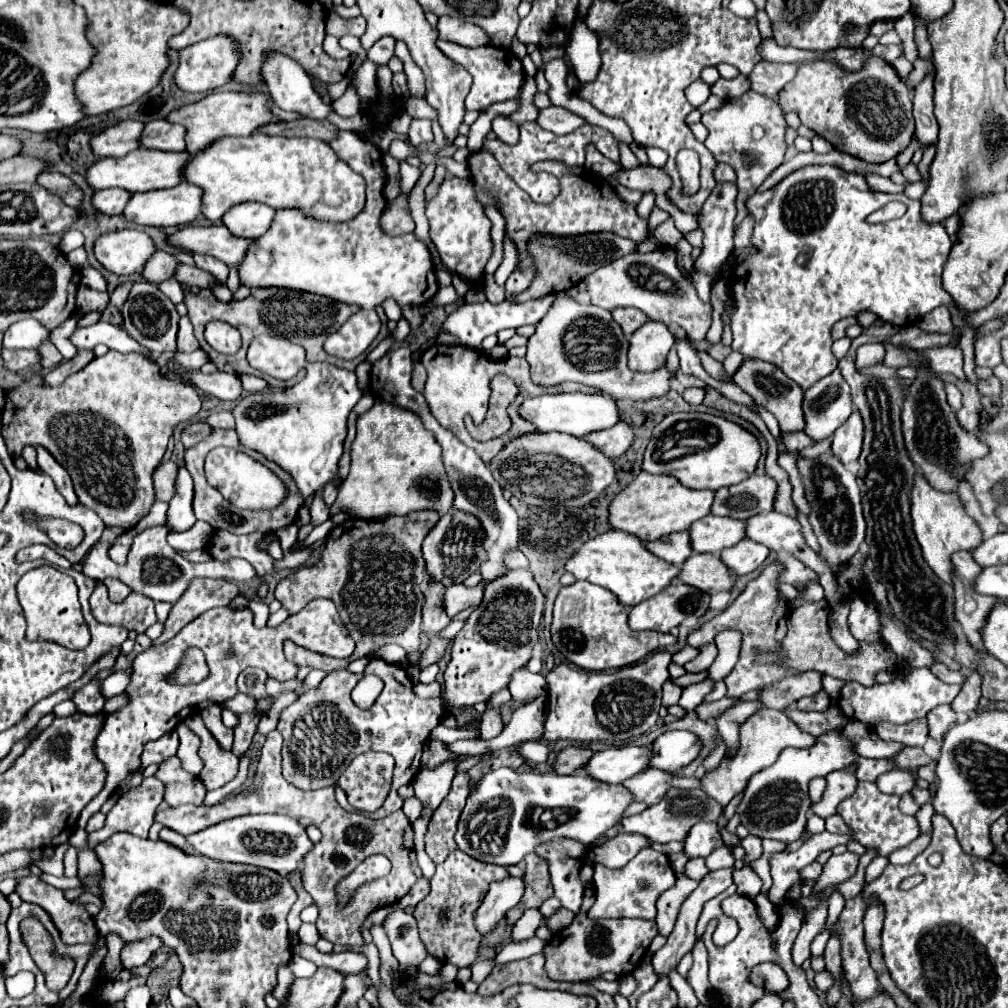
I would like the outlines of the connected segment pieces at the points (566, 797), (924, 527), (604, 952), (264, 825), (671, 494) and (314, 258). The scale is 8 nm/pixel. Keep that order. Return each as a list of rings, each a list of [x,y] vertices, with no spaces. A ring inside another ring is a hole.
[[[512,768],[488,772],[468,798],[454,836],[458,848],[476,860],[510,866],[520,864],[536,844],[556,836],[568,836],[584,844],[616,826],[634,796],[622,784],[608,784],[586,774],[518,774]]]
[[[916,476],[916,484],[912,490],[912,522],[916,540],[922,548],[922,556],[932,572],[946,584],[952,584],[952,570],[950,556],[958,550],[974,550],[982,544],[982,530],[974,518],[970,518],[960,502],[958,496],[940,492],[924,482],[922,476]]]
[[[584,896],[574,922],[568,928],[564,928],[564,932],[556,932],[544,946],[542,952],[546,956],[546,972],[548,976],[552,976],[552,980],[580,982],[598,978],[604,972],[614,972],[616,976],[632,974],[634,968],[646,956],[650,942],[658,934],[656,922],[650,920],[636,920],[636,918],[588,920],[586,914],[592,904],[594,896]]]
[[[258,814],[240,816],[236,820],[224,820],[224,824],[214,824],[204,832],[188,836],[188,842],[194,846],[196,852],[204,856],[270,868],[282,876],[296,872],[300,860],[306,856],[306,852],[312,850],[312,842],[306,834],[306,828],[286,814]]]
[[[648,472],[638,474],[610,504],[610,526],[616,530],[630,532],[640,540],[658,540],[662,536],[688,530],[692,522],[710,514],[714,502],[712,490],[690,490],[680,484],[674,476],[652,476]]]
[[[340,132],[340,136],[330,144],[340,158],[366,180],[366,206],[352,222],[344,224],[316,224],[316,220],[308,220],[306,216],[300,216],[300,212],[284,210],[276,212],[272,228],[268,234],[256,240],[252,248],[248,250],[248,256],[238,266],[240,282],[252,286],[282,286],[302,292],[312,292],[318,296],[326,296],[336,302],[344,304],[356,304],[360,308],[374,308],[382,304],[386,298],[392,298],[398,302],[398,306],[424,306],[428,304],[434,294],[438,292],[438,282],[434,274],[434,264],[430,258],[428,248],[414,238],[414,234],[408,236],[384,236],[380,230],[380,212],[386,208],[386,198],[382,194],[386,174],[382,168],[382,154],[380,150],[364,136],[358,136],[354,132]]]

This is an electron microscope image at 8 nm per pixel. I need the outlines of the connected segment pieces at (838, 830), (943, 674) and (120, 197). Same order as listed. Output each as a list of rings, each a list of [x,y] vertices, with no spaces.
[[[838,814],[826,818],[826,830],[832,832],[832,834],[846,834],[846,836],[852,836],[850,828],[848,828],[846,822],[842,820],[842,816],[838,816]]]
[[[934,662],[928,670],[932,674],[936,674],[936,678],[940,678],[946,684],[962,684],[964,682],[964,674],[962,672],[952,672],[944,664],[940,664],[940,662]]]
[[[110,188],[110,190],[98,190],[92,198],[94,206],[108,214],[108,216],[114,216],[114,214],[122,214],[128,200],[132,198],[132,192],[128,190],[122,190],[122,188]]]

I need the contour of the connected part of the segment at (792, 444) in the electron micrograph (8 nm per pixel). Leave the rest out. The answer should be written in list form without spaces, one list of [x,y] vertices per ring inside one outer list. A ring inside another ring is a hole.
[[[802,430],[800,432],[782,432],[782,438],[784,438],[788,452],[796,452],[796,450],[802,450],[804,446],[814,444],[814,440],[810,440]]]

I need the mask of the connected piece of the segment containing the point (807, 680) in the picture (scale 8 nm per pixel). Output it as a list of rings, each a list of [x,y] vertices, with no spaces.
[[[804,672],[798,676],[788,676],[774,684],[768,684],[760,690],[758,700],[764,708],[784,710],[790,704],[798,702],[804,696],[814,696],[822,690],[822,674],[820,672]]]

